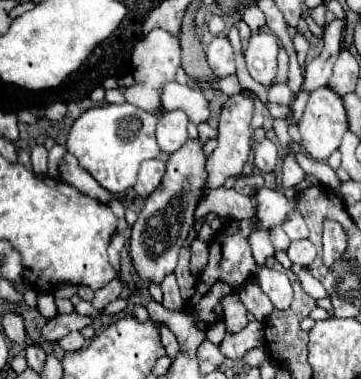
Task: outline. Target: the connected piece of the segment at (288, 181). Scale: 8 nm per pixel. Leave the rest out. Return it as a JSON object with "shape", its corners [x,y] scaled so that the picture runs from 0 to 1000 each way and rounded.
{"shape":[[[792,412],[792,422],[787,422],[787,449],[781,449],[787,459],[781,459],[781,491],[787,491],[787,501],[798,501],[798,512],[820,512],[814,507],[814,491],[825,485],[825,480],[837,480],[842,475],[842,449],[820,433],[820,422],[809,417],[809,412]]]}

